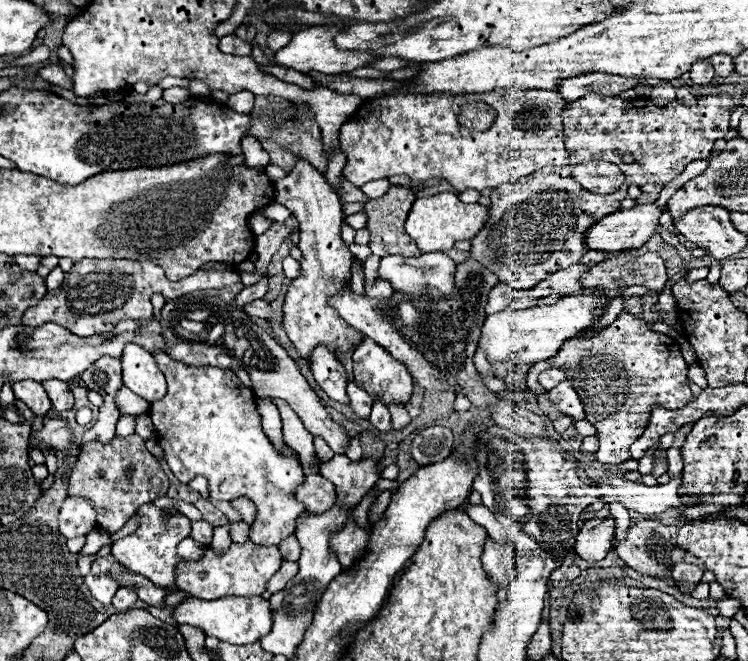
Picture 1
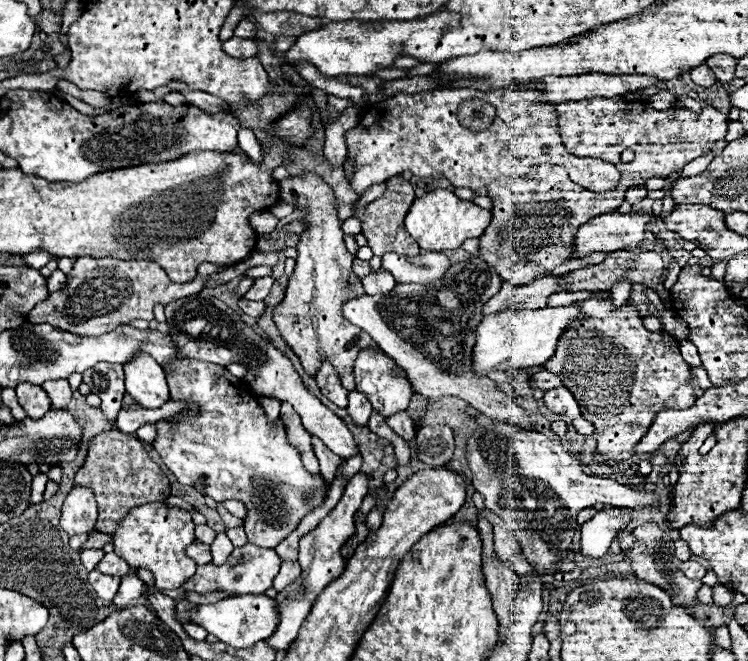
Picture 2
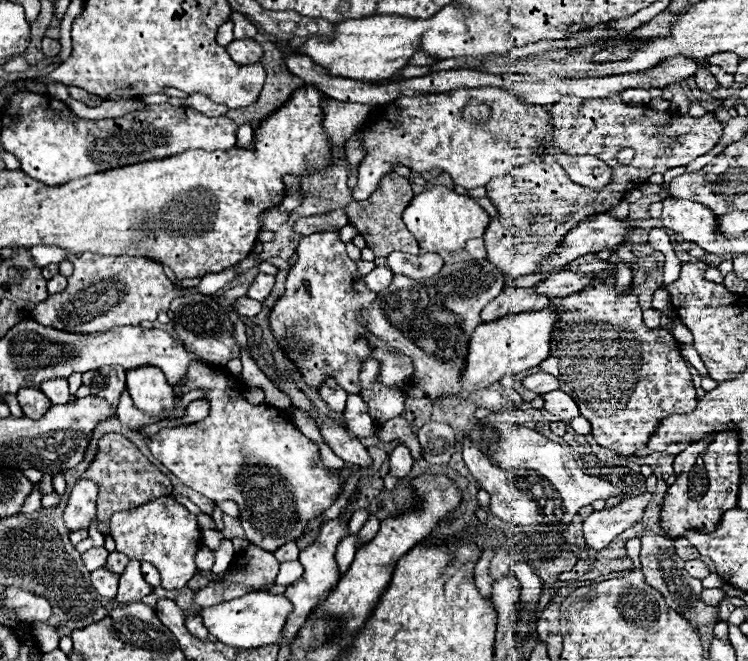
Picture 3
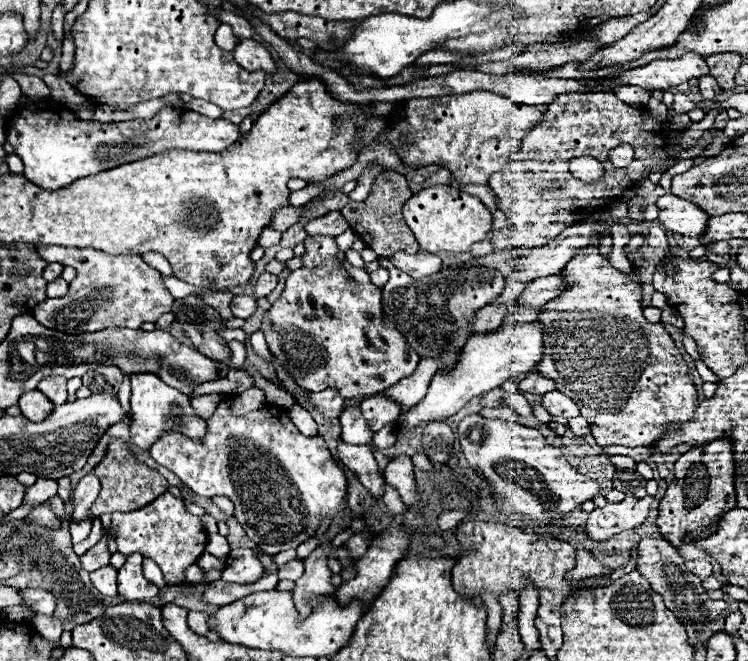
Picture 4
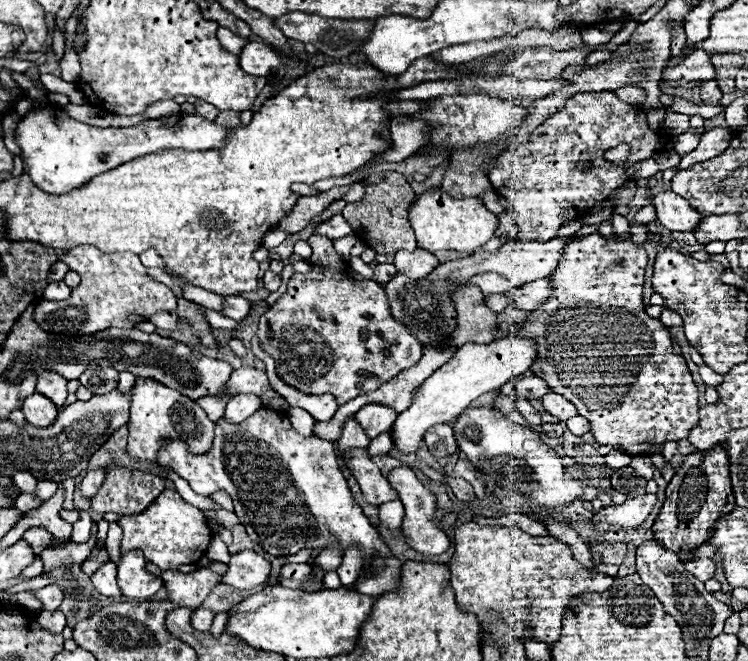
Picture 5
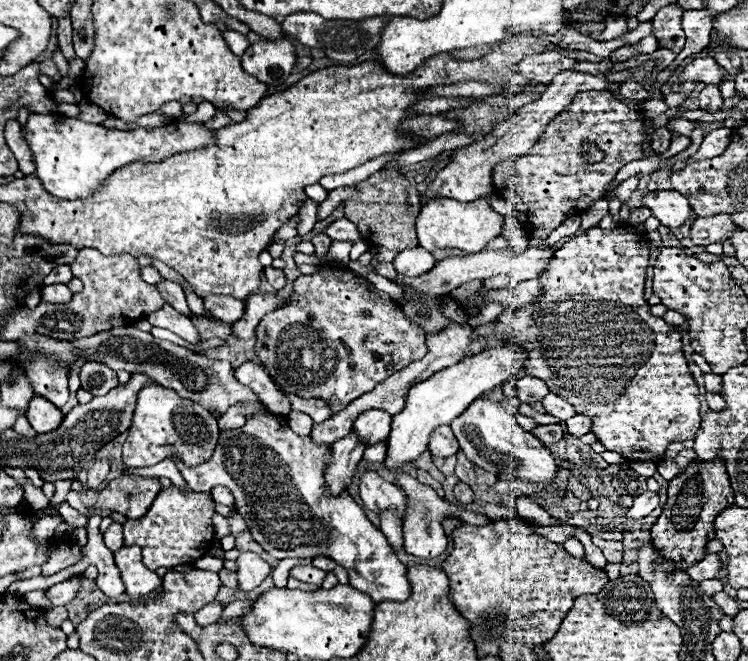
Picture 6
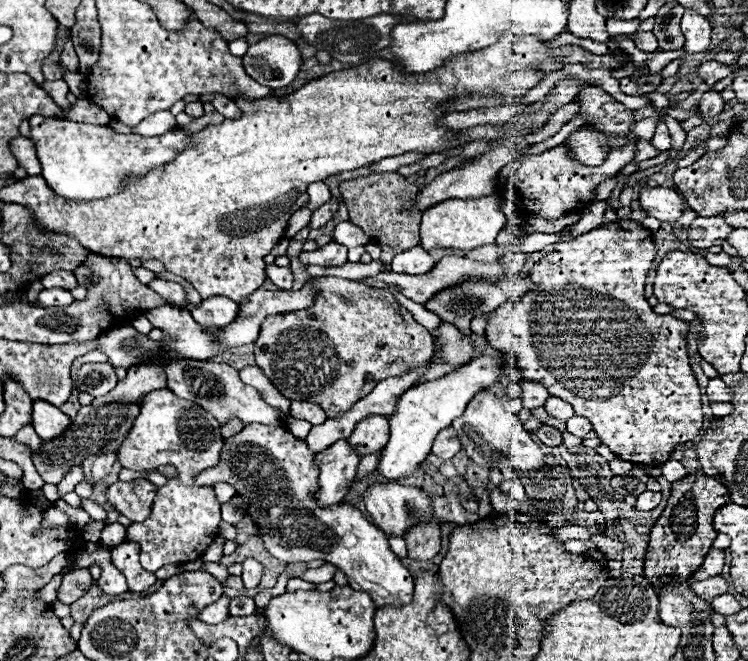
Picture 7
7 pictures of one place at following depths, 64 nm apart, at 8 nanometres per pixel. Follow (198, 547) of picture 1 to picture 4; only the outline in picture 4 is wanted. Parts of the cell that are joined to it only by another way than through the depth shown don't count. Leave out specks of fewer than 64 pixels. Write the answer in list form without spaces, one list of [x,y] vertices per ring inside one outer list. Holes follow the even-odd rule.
[[[204,552],[204,556],[200,556],[200,560],[198,560],[196,564],[198,564],[202,570],[214,570],[214,568],[224,570],[224,564],[222,564],[218,558],[214,558],[214,556],[206,554],[206,552]]]

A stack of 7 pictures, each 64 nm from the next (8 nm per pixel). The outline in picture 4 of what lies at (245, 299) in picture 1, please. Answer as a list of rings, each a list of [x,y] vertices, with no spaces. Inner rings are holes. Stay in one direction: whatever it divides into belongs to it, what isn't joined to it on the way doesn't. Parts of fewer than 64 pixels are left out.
[[[264,272],[264,274],[260,274],[258,282],[254,284],[256,296],[258,296],[258,298],[264,298],[264,296],[268,296],[268,294],[270,294],[270,292],[276,288],[276,284],[278,284],[278,276],[274,276],[274,274],[270,274],[270,272]]]

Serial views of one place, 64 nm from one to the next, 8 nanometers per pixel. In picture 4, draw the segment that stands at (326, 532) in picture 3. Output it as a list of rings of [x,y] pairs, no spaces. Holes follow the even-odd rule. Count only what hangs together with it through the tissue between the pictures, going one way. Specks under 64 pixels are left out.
[[[326,542],[326,546],[318,546],[306,560],[302,560],[304,566],[306,566],[306,572],[304,572],[302,578],[296,580],[296,588],[292,590],[294,592],[294,602],[298,604],[300,618],[310,612],[308,600],[312,596],[332,594],[336,590],[330,584],[332,570],[328,568],[328,562],[326,562],[328,552],[330,552],[330,542]]]

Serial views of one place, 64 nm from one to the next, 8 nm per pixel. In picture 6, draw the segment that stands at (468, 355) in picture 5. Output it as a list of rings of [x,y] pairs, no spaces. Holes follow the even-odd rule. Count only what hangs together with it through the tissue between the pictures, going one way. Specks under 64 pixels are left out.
[[[502,346],[502,348],[484,350],[476,356],[470,356],[468,360],[462,360],[450,368],[436,372],[428,380],[410,388],[402,412],[392,416],[392,432],[388,436],[388,450],[386,450],[384,466],[392,472],[398,472],[396,468],[402,468],[418,460],[422,452],[428,450],[428,440],[438,426],[450,424],[468,408],[468,404],[472,404],[472,400],[500,386],[512,374],[520,372],[524,364],[524,356],[526,352],[520,346]]]

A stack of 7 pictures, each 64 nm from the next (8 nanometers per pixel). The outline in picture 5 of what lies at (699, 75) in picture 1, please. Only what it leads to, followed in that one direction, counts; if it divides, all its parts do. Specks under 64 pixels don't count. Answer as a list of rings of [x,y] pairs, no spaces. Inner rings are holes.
[[[716,80],[702,82],[700,98],[702,98],[702,102],[704,102],[704,104],[708,104],[708,106],[716,106],[716,104],[720,104],[720,100],[722,100],[722,92],[718,90]]]

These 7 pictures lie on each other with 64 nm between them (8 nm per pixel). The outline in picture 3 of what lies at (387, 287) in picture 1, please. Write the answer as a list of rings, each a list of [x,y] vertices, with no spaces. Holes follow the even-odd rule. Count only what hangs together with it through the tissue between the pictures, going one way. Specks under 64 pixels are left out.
[[[378,266],[370,274],[366,274],[366,284],[374,292],[380,292],[380,290],[384,290],[390,284],[390,278],[392,278],[392,272],[388,268],[384,268],[384,266]]]

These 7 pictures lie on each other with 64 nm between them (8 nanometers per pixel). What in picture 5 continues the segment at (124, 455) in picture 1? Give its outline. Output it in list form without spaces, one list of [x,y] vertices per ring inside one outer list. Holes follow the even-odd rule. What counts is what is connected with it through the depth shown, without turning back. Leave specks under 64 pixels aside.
[[[118,466],[106,468],[106,480],[98,494],[90,502],[90,510],[96,514],[116,512],[122,516],[136,516],[148,508],[164,490],[164,478],[128,470]]]

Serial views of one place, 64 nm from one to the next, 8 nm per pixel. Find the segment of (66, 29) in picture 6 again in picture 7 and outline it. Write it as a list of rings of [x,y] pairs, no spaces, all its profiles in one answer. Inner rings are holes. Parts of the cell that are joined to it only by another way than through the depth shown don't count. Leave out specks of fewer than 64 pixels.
[[[70,38],[66,40],[66,44],[64,44],[64,52],[62,52],[62,56],[60,56],[60,62],[62,62],[62,66],[68,70],[68,72],[78,72],[78,58],[76,58],[76,52],[74,52],[74,48],[72,48],[72,42],[70,42]]]

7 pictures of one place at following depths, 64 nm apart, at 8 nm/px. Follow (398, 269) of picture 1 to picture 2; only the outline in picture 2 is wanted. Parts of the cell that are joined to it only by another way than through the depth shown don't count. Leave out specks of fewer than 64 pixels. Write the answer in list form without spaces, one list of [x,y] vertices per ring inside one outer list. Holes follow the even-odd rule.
[[[388,252],[382,256],[382,268],[392,272],[396,282],[430,284],[446,274],[450,260],[440,252],[426,252],[418,256],[402,256]]]

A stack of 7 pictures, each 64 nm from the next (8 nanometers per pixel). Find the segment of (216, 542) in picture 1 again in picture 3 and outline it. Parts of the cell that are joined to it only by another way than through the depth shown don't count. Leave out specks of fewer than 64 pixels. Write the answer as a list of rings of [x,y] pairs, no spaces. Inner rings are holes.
[[[224,540],[222,546],[216,550],[216,564],[212,568],[212,574],[222,574],[230,562],[234,558],[234,548],[232,548],[232,542],[230,540]]]

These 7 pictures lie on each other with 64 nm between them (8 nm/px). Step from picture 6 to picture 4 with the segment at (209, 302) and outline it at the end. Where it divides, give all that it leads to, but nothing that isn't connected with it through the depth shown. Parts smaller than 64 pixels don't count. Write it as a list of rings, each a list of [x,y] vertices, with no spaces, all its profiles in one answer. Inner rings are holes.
[[[234,296],[232,298],[232,304],[230,304],[230,310],[234,314],[234,318],[248,318],[254,314],[256,310],[256,300],[252,296]]]

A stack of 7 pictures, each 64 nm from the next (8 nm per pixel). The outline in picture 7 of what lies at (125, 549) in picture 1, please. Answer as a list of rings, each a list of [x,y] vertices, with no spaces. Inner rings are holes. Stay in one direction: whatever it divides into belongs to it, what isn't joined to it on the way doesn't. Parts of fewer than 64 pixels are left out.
[[[166,388],[144,396],[140,416],[134,420],[132,430],[120,446],[118,462],[136,472],[156,470],[166,464],[176,468],[176,476],[166,478],[166,484],[156,490],[152,516],[142,524],[126,528],[128,540],[142,546],[140,564],[148,572],[156,572],[166,564],[198,560],[206,552],[208,544],[216,540],[220,526],[220,502],[214,494],[214,486],[196,484],[196,474],[218,464],[222,444],[224,440],[220,436],[218,420],[204,412],[198,404],[174,396]]]

